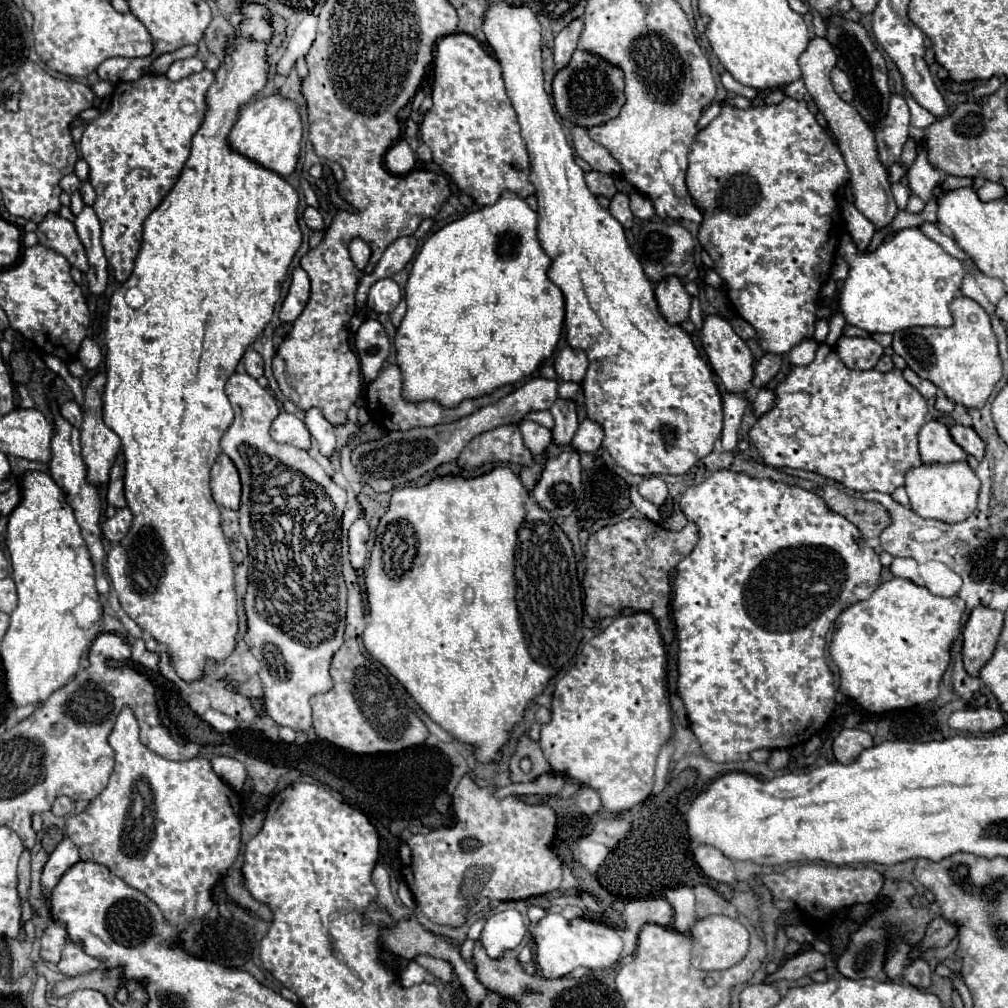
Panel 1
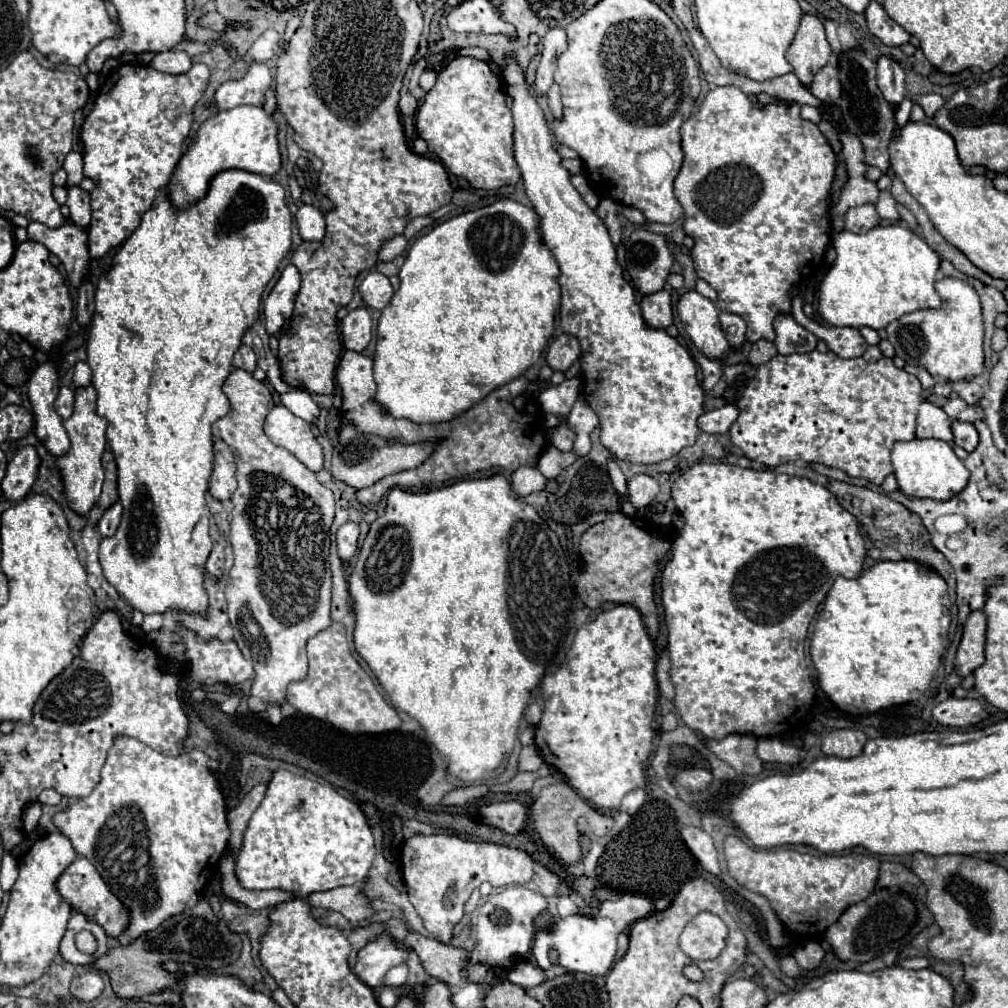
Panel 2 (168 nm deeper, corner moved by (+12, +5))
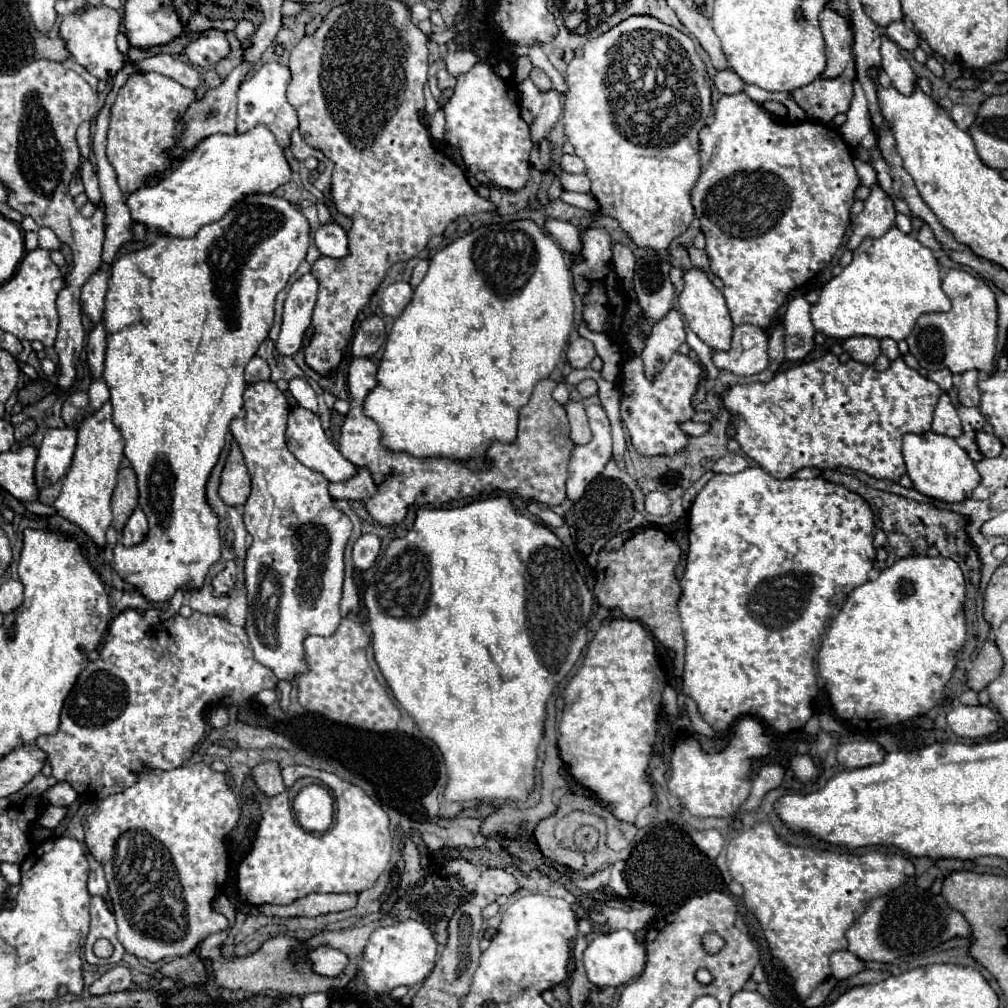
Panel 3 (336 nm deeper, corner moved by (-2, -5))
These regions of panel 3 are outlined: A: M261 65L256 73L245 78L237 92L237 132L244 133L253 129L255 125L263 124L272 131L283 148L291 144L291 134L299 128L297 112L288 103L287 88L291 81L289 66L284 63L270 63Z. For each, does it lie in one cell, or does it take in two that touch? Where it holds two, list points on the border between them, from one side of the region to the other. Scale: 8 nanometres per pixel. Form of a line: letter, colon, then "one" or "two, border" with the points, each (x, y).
A: one

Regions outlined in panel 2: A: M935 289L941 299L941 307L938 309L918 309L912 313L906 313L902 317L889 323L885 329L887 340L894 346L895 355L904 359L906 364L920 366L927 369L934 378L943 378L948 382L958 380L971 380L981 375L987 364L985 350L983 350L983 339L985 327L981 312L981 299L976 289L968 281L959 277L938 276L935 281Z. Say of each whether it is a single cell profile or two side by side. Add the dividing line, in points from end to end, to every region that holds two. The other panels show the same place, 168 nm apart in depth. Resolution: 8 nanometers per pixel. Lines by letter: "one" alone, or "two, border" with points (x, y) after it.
A: one

